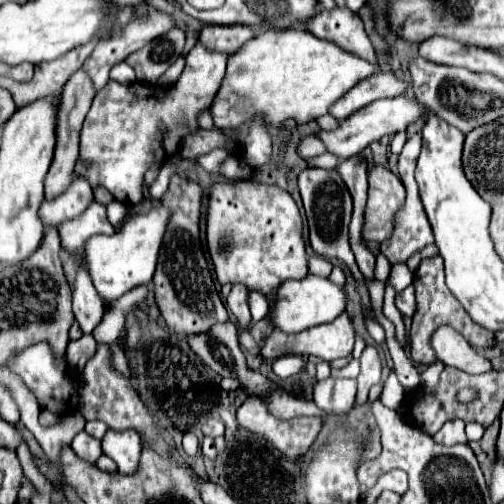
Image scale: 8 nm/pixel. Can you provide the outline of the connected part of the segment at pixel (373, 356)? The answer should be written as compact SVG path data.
M365 347L361 355L361 373L357 377L357 407L363 407L367 403L367 393L373 385L381 379L381 359L377 355L375 347Z

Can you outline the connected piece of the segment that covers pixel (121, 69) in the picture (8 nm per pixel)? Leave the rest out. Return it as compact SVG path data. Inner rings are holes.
M123 61L123 63L119 63L119 65L115 65L115 67L111 69L111 79L119 81L119 83L123 83L123 85L131 85L131 83L135 81L135 71Z

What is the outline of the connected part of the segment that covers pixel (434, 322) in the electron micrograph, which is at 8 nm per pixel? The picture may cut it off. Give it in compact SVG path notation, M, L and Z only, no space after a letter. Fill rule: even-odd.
M439 255L423 259L419 269L415 271L415 279L413 279L413 287L417 293L417 313L413 315L413 325L411 325L411 359L419 365L433 365L437 361L435 349L431 345L431 335L443 327L449 325L455 331L459 331L467 343L475 349L481 351L489 351L497 347L497 339L495 333L489 329L483 329L481 325L473 323L471 317L467 315L467 311L463 309L463 305L459 305L459 299L455 299L455 295L447 289L445 285L445 273L443 273L443 259Z

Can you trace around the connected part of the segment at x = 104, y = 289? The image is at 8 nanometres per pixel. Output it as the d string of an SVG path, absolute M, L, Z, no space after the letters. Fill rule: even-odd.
M161 203L159 207L151 209L145 215L127 217L115 235L111 235L111 237L97 235L87 241L87 245L85 245L87 269L91 273L97 293L105 301L115 301L121 295L125 295L127 291L131 291L139 285L151 283L169 219L171 219L171 211Z

